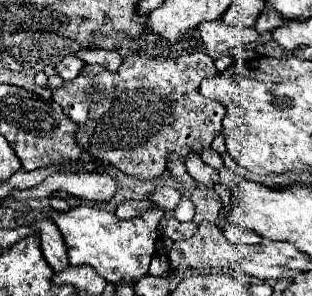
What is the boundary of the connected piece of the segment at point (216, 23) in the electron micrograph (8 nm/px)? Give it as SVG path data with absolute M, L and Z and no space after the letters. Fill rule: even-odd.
M222 18L212 20L212 22L204 22L198 26L198 30L200 30L200 36L204 40L204 46L210 52L226 52L232 48L250 46L258 40L258 32L254 26L252 28L230 26Z

